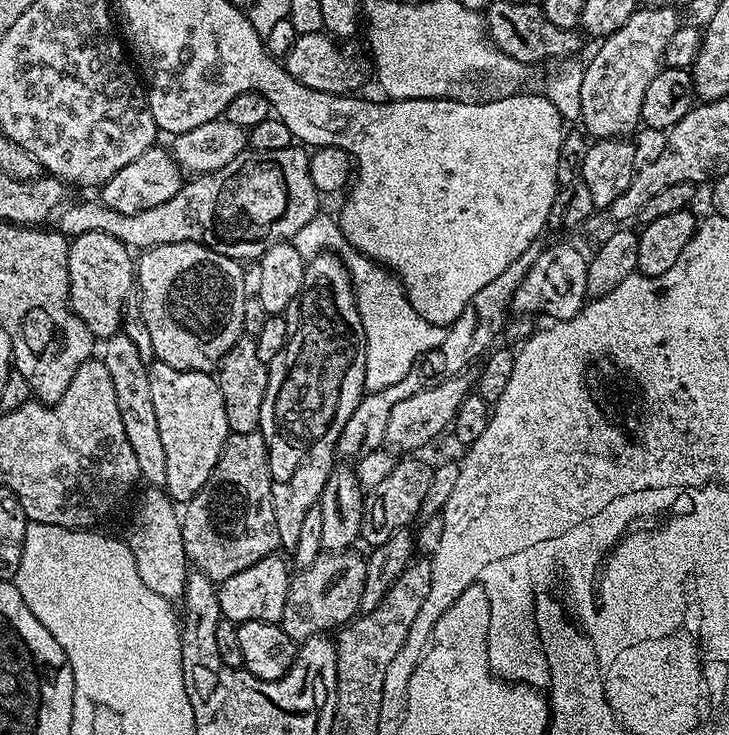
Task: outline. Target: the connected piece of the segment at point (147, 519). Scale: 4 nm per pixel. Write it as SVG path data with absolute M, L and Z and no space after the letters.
M150 486L144 491L124 534L124 541L132 548L142 582L156 594L174 602L183 597L190 562L182 542L182 518L175 501L161 487Z

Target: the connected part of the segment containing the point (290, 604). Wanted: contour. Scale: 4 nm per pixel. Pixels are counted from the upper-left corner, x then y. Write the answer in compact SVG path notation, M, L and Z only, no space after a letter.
M356 550L321 554L309 568L299 569L291 577L280 627L290 634L292 640L303 642L348 624L361 611L366 570L367 559L363 555L360 557Z

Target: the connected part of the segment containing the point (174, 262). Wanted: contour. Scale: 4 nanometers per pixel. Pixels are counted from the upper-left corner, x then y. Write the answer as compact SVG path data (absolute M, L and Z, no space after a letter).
M174 242L173 244L163 244L157 248L149 248L139 253L138 263L134 268L134 280L138 285L138 296L140 292L140 299L138 299L140 316L145 320L146 327L150 332L155 359L161 360L166 366L174 366L174 370L206 372L212 374L219 369L222 358L226 358L226 354L230 350L230 346L234 346L234 342L238 342L240 337L244 335L242 310L246 310L246 302L250 298L249 289L248 292L244 289L244 268L245 265L241 263L241 261L230 258L226 254L218 254L214 250L210 250L206 246L195 244L194 242Z

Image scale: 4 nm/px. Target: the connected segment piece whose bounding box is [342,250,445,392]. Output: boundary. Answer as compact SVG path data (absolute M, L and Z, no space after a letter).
M348 250L348 253L343 253L342 259L352 276L352 286L356 289L356 305L364 327L364 386L368 392L377 392L386 386L394 386L394 382L402 382L415 360L436 351L444 340L445 329L434 322L426 322L426 318L422 318L422 314L414 310L414 306L404 295L399 279L371 256Z

